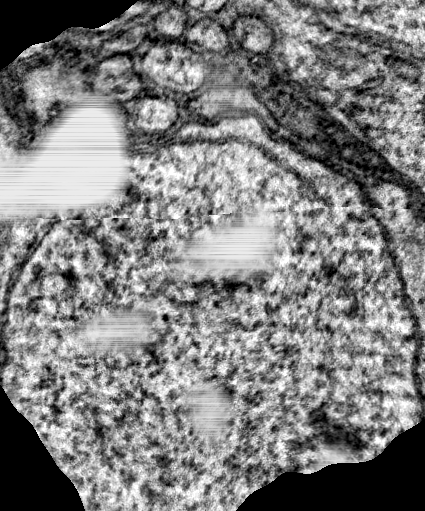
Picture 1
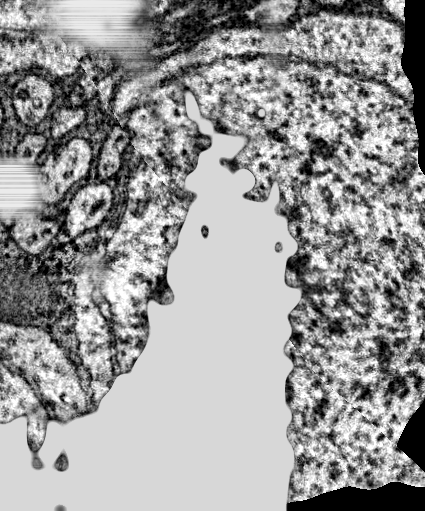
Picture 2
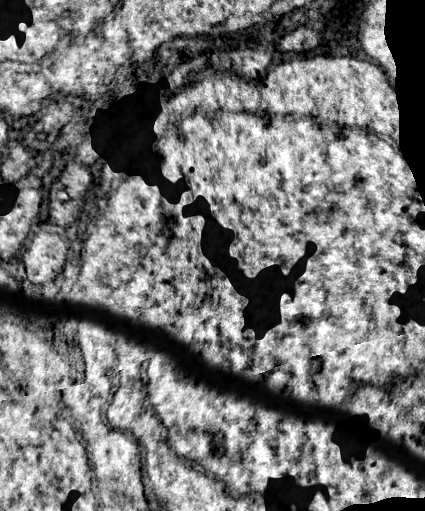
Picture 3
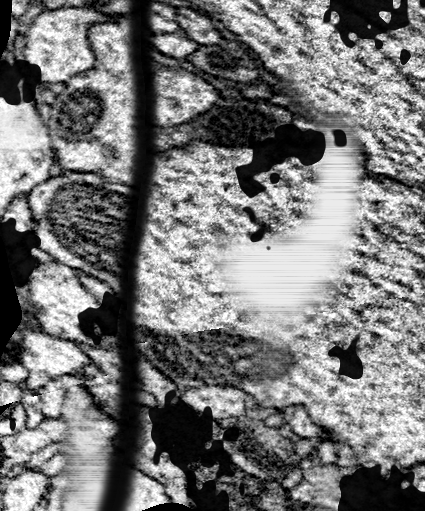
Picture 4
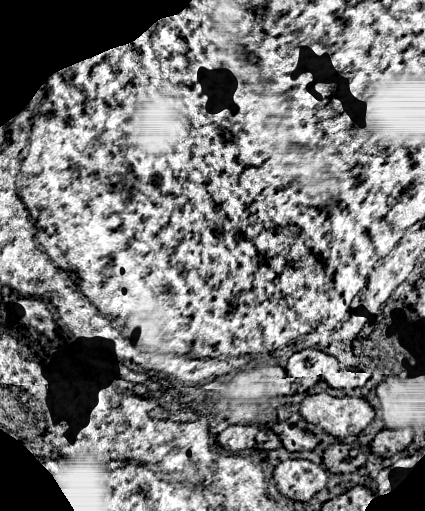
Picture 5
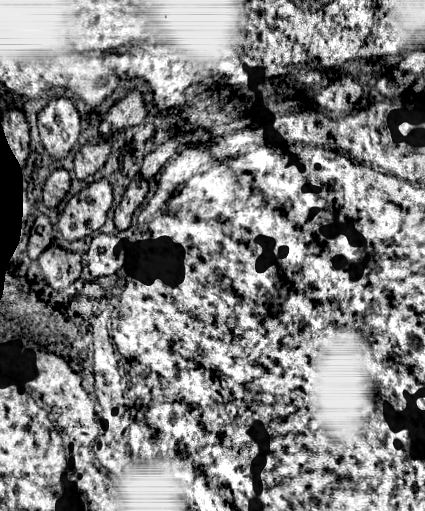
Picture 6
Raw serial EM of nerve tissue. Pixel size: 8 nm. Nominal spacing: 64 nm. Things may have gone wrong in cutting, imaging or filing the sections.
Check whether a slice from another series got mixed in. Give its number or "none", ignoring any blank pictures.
4

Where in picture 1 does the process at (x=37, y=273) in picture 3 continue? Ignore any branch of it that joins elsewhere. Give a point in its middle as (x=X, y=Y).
(x=153, y=115)

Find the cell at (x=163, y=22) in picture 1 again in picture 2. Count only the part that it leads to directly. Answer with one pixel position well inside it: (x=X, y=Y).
(x=30, y=149)

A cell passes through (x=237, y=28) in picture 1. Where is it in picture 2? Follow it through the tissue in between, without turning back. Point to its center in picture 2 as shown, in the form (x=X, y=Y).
(x=87, y=87)

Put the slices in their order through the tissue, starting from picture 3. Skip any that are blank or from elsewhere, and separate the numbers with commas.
3, 5, 2, 6, 1

